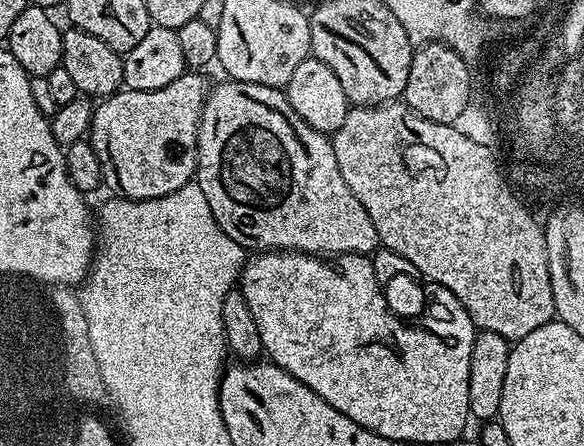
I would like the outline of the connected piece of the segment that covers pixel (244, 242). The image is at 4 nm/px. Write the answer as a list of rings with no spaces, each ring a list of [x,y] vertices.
[[[223,81],[209,89],[202,108],[194,177],[222,232],[248,252],[297,250],[300,254],[321,256],[375,254],[380,237],[370,216],[366,216],[366,208],[358,204],[354,192],[350,192],[346,180],[342,180],[342,172],[338,172],[338,160],[334,160],[329,135],[310,128],[310,124],[290,108],[290,100],[283,89],[266,84]]]

